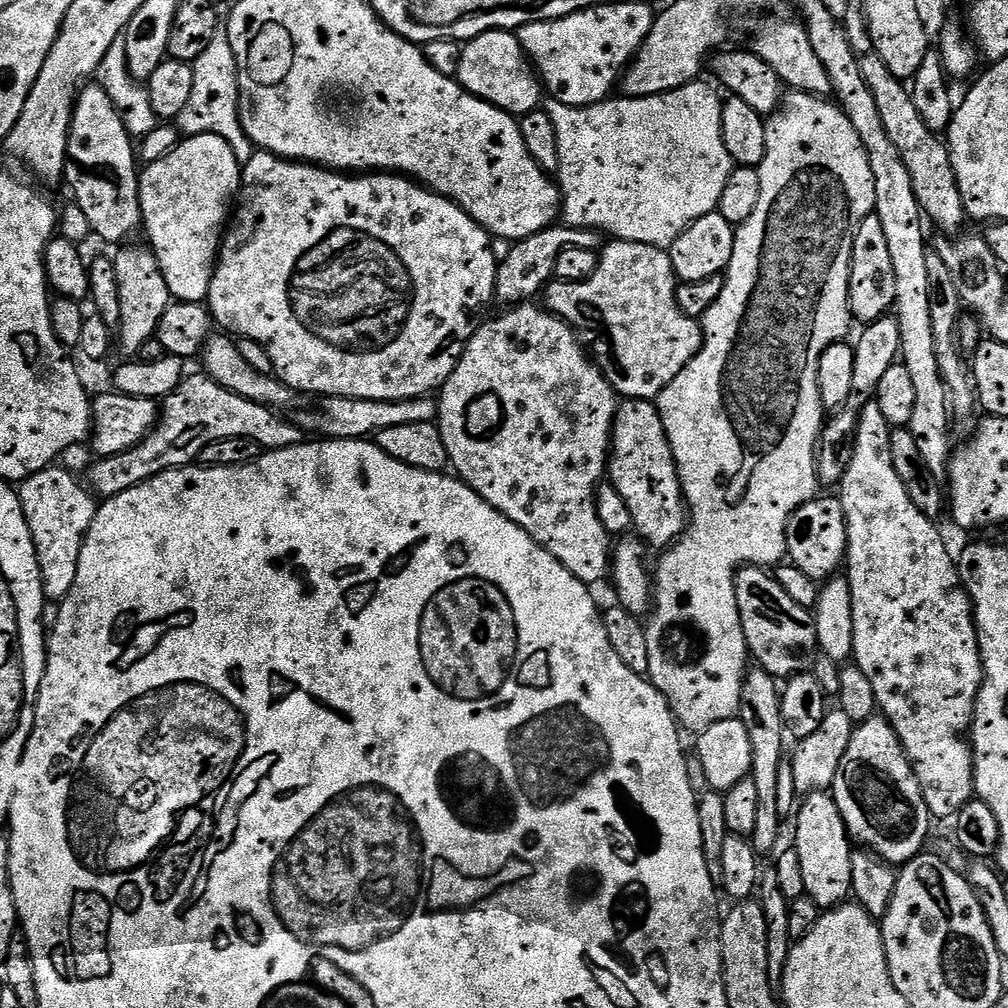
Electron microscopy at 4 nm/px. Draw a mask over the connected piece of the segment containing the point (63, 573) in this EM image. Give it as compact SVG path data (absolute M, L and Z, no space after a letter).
M61 466L44 468L35 472L19 485L22 510L26 514L26 522L30 526L30 534L36 543L36 557L40 563L40 573L44 579L44 595L49 601L65 600L74 586L74 578L78 578L78 558L82 554L82 542L90 530L90 522L94 522L98 500L87 487L80 485L80 480L72 472Z

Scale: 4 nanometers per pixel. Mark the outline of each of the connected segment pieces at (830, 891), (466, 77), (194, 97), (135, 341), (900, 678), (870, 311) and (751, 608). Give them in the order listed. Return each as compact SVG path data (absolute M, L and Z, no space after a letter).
M810 792L803 797L795 813L796 841L794 847L802 862L805 893L822 910L835 908L849 899L852 891L853 841L842 822L842 814L828 792Z
M497 30L494 32L483 32L481 36L467 41L463 45L464 53L460 63L460 74L458 83L472 95L480 100L485 100L488 104L493 104L495 108L501 108L508 115L521 116L526 113L535 112L539 109L539 104L544 98L544 90L541 81L535 74L533 65L529 62L520 44L519 37L508 30Z
M218 34L206 46L204 53L194 61L196 77L194 91L190 94L190 102L186 102L186 110L178 118L178 128L185 137L214 134L222 138L234 150L236 161L243 166L250 162L254 145L244 133L240 121L240 71L236 68L234 50L230 46L227 35Z
M124 246L114 256L116 273L118 274L118 302L120 303L120 326L118 329L118 348L128 358L136 358L144 351L144 347L154 339L156 327L162 314L166 314L168 305L174 297L166 286L166 278L160 269L156 253L151 247L128 248Z
M870 402L858 412L856 425L856 438L852 442L852 461L841 478L838 485L838 499L842 510L846 514L846 526L848 527L848 558L846 561L846 579L852 591L853 598L853 652L854 662L870 678L870 686L874 686L874 698L879 711L885 719L888 719L892 728L898 734L902 742L904 752L912 763L914 774L922 786L922 798L926 798L926 806L933 817L955 817L956 813L973 799L974 769L972 769L972 750L970 747L969 732L972 727L972 715L976 713L976 699L980 693L980 686L984 683L984 663L980 661L980 643L976 637L976 618L972 610L972 600L968 597L968 591L960 581L960 570L957 561L948 553L944 540L940 537L937 521L926 518L918 506L906 494L906 486L902 486L902 478L898 478L898 470L894 470L894 462L890 458L890 442L894 429L888 424L886 414L882 412L876 402Z
M874 214L867 216L854 238L854 250L850 262L850 286L848 287L848 305L853 317L867 326L889 315L895 309L898 294L898 278L894 278L894 261L890 258L890 245L886 242L886 233L882 222Z
M760 566L741 568L736 574L736 601L744 640L748 643L751 659L759 667L777 678L811 673L821 655L813 613L798 606L798 602L786 594L771 571Z

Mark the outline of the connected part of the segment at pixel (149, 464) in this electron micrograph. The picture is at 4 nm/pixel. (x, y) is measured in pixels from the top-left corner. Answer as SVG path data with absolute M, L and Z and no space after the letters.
M197 374L189 375L178 385L175 392L165 396L160 410L160 419L156 421L155 428L148 433L147 438L138 446L126 450L117 456L105 456L97 459L96 465L92 468L92 484L90 488L97 497L107 498L117 496L158 474L162 474L171 468L186 468L195 465L199 461L202 450L210 446L210 442L222 442L222 438L250 438L258 442L261 449L273 452L289 448L295 444L303 444L306 440L306 433L299 423L283 420L279 411L262 406L258 402L250 402L214 382L209 376Z

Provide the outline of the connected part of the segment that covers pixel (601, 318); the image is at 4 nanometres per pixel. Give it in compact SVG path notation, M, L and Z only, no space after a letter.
M613 239L611 243L599 253L598 270L590 278L573 284L549 284L546 307L583 337L592 359L617 394L629 400L652 400L699 354L704 347L704 329L697 317L684 316L678 306L676 271L665 249L629 240Z

